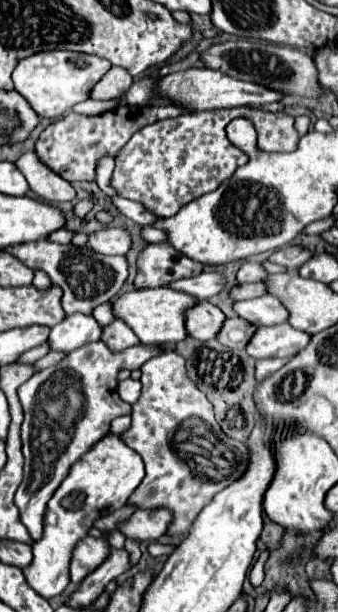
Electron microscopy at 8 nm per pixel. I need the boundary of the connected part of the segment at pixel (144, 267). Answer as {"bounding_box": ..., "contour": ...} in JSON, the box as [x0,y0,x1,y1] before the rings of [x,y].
{"bounding_box":[135,243,203,289],"contour":[[[153,243],[143,249],[143,253],[137,259],[137,277],[135,287],[147,289],[147,287],[163,287],[177,279],[195,277],[203,271],[203,265],[189,259],[169,243]]]}

